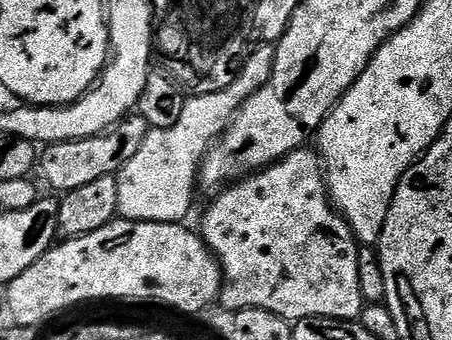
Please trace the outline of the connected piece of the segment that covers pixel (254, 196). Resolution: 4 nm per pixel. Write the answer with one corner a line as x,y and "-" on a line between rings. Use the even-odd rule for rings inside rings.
308,147
295,149
281,161
229,184
213,197
216,198
209,203
198,232
220,265
219,304
224,304
228,311
274,311
274,315
282,315
282,319
293,323
315,317
335,321
356,321
359,318
366,304
358,287
360,249
352,229
328,196
319,153

